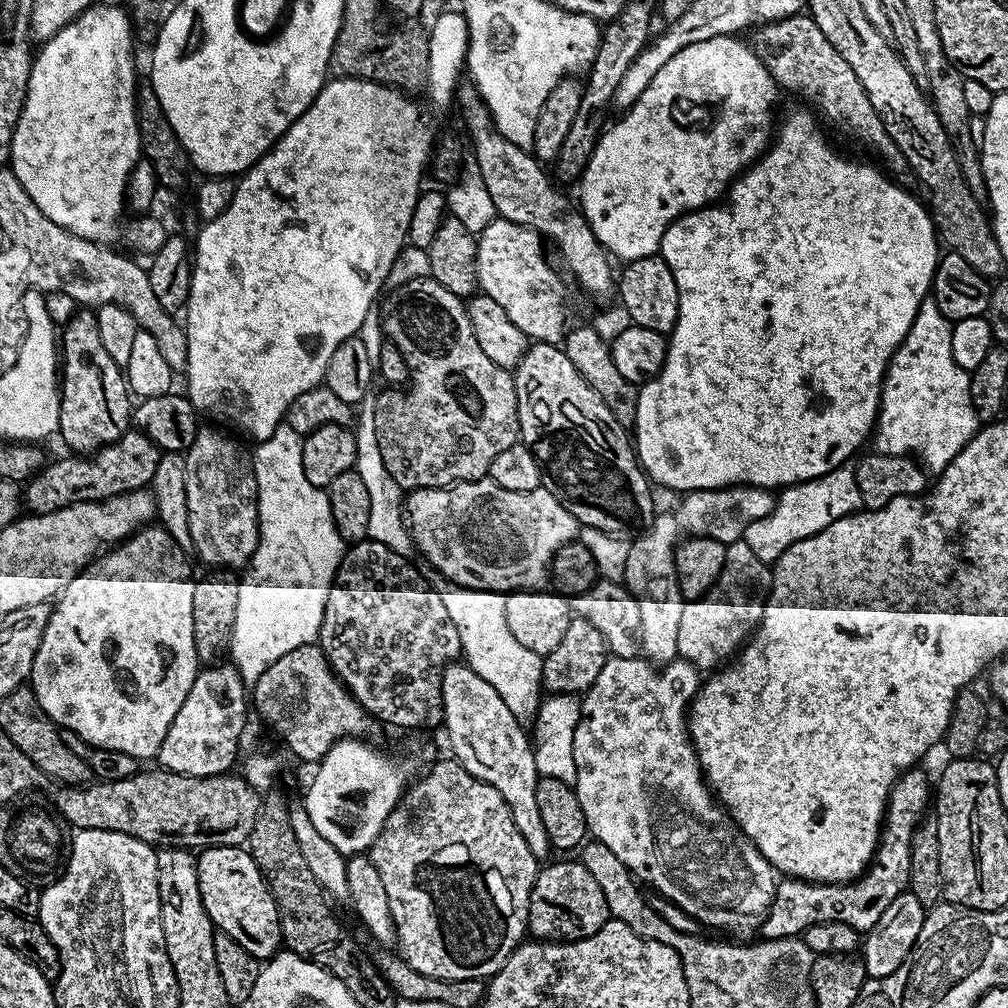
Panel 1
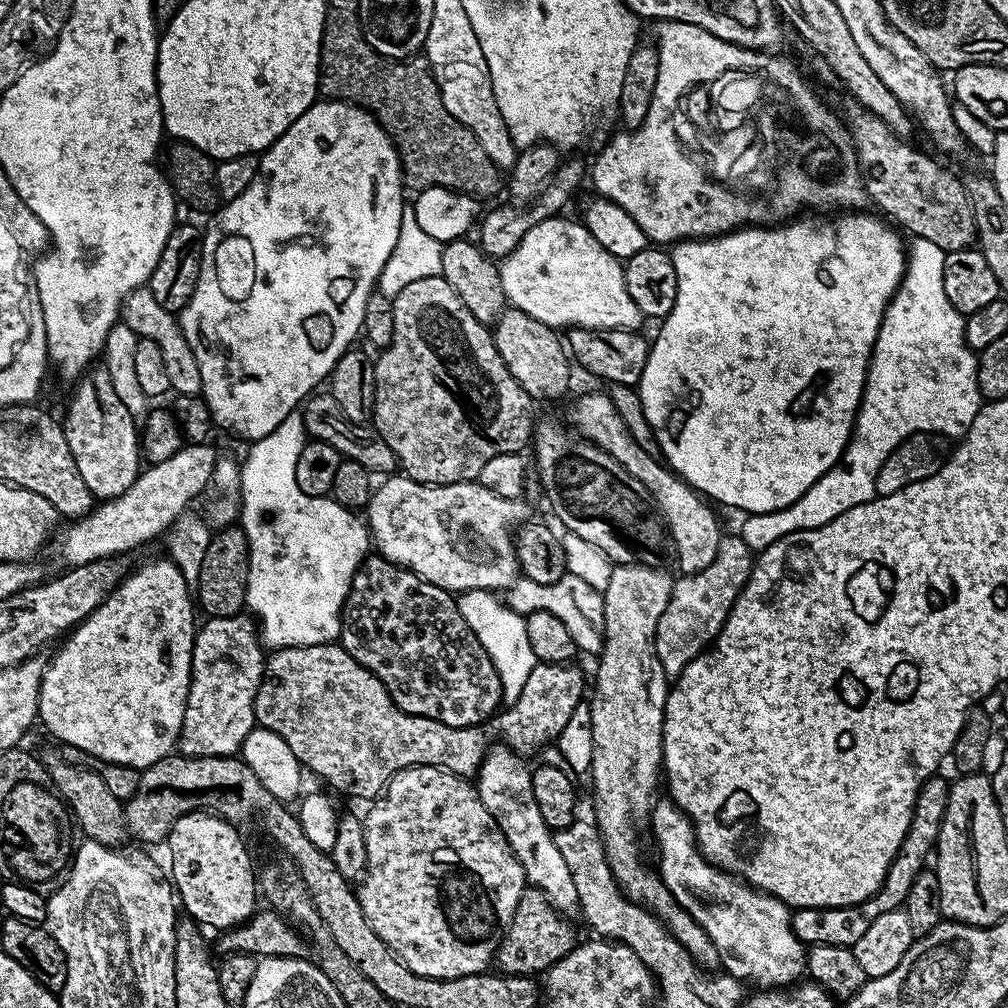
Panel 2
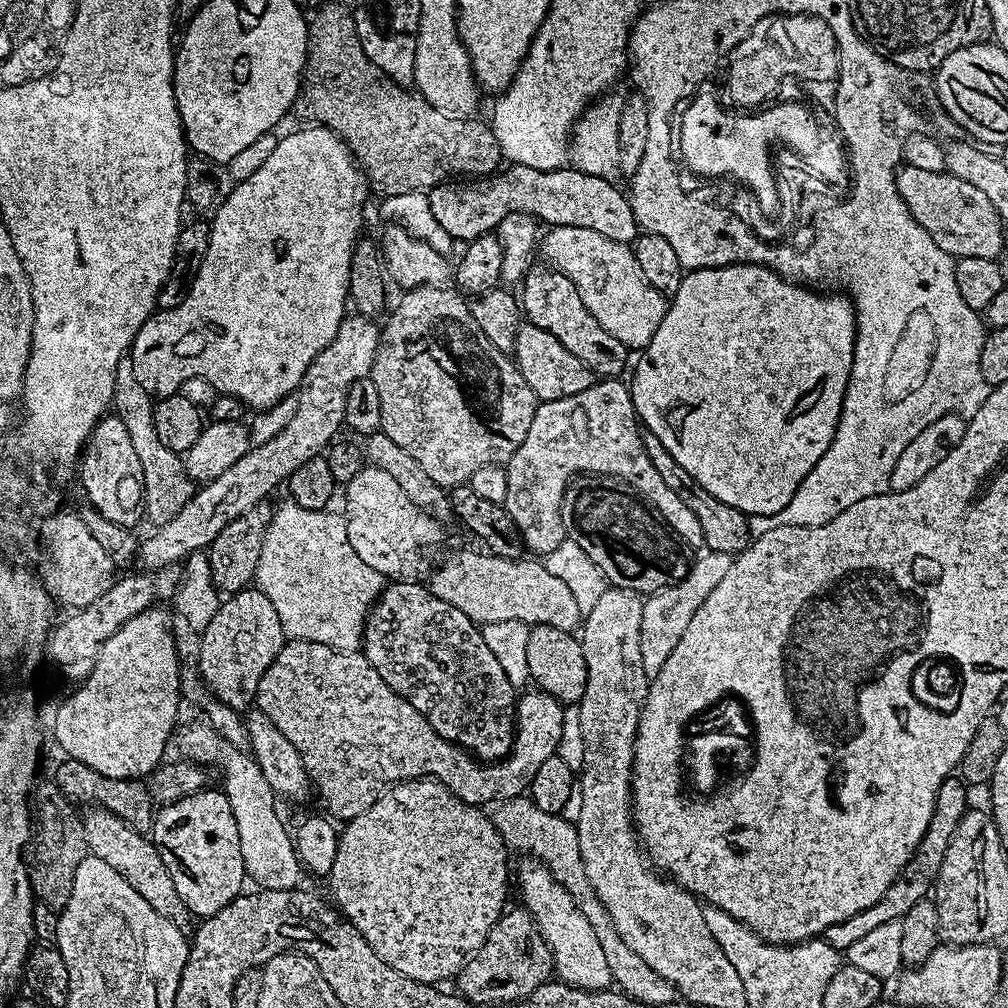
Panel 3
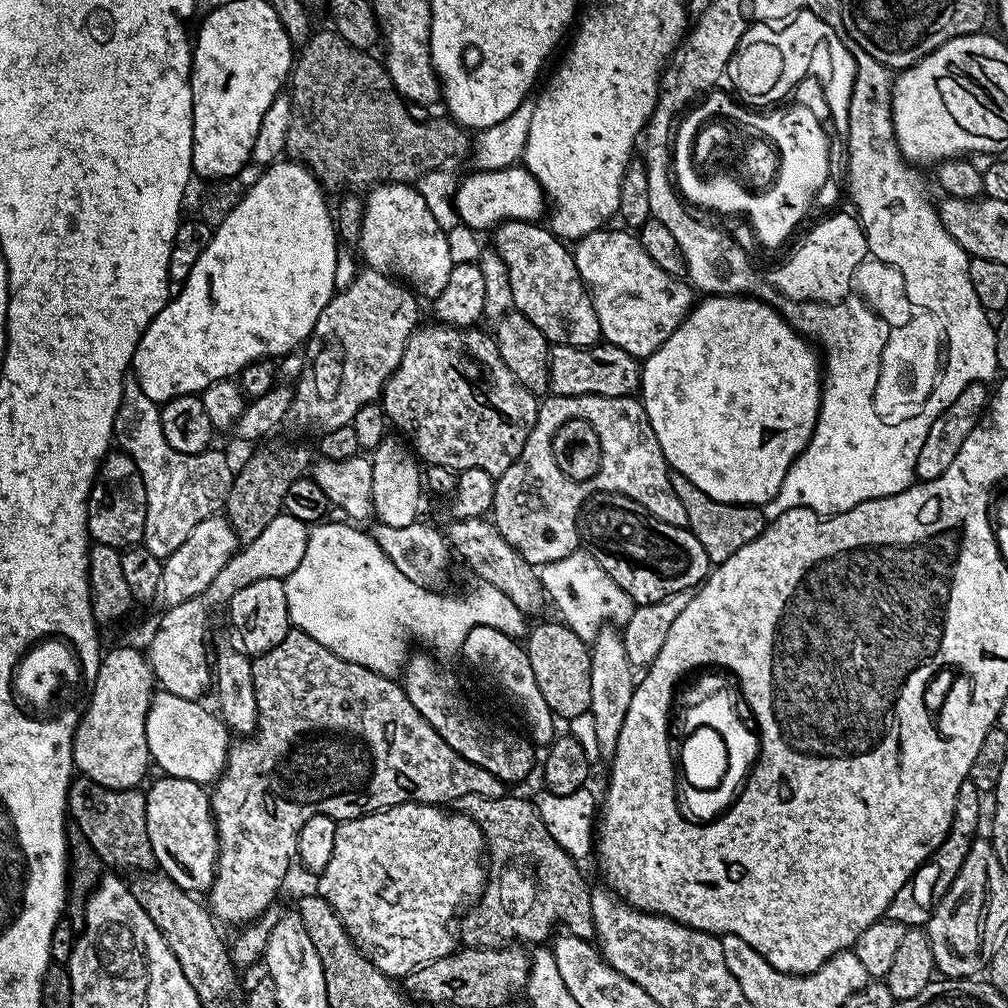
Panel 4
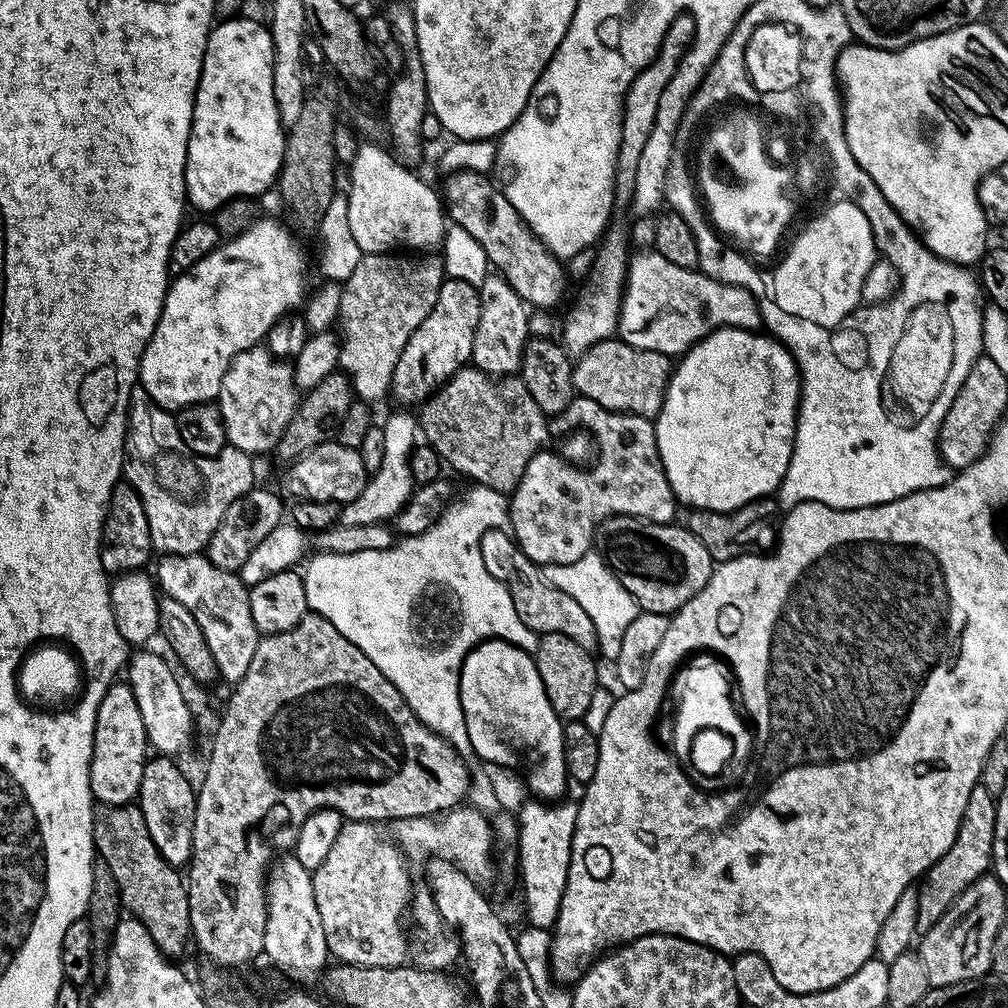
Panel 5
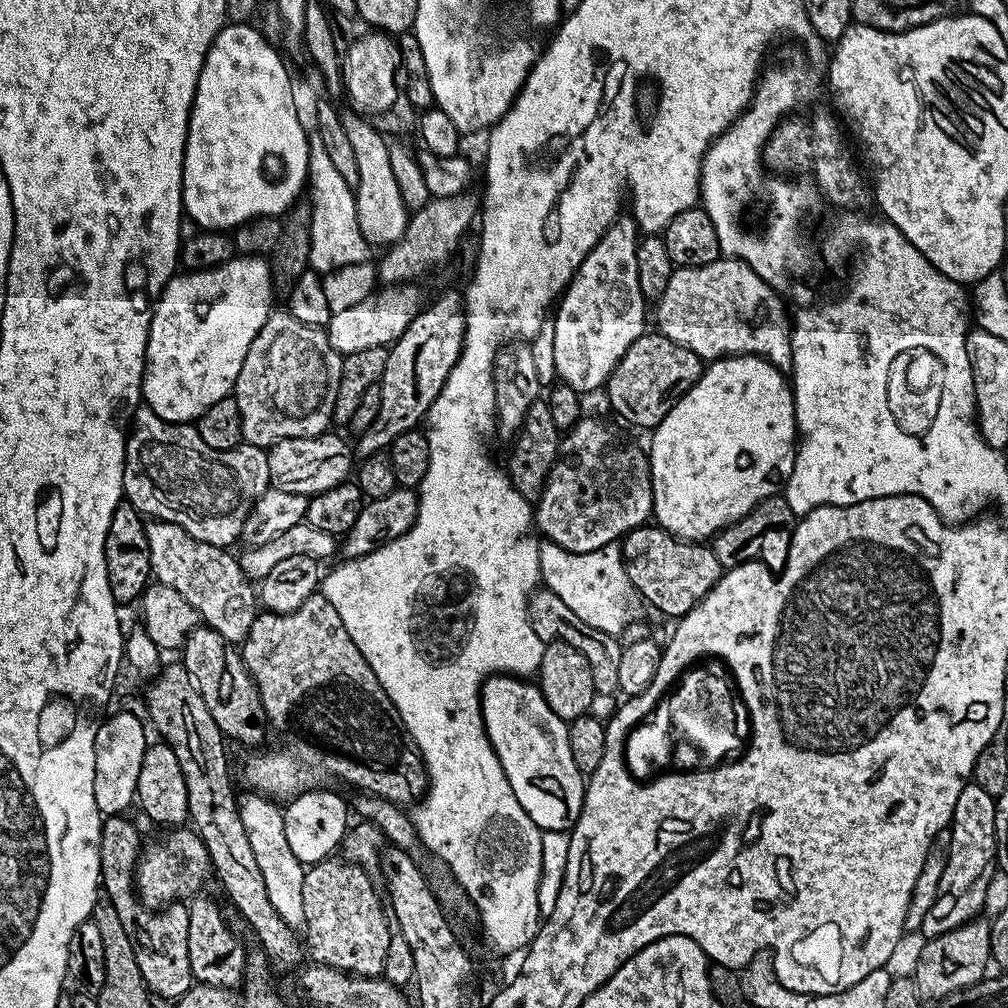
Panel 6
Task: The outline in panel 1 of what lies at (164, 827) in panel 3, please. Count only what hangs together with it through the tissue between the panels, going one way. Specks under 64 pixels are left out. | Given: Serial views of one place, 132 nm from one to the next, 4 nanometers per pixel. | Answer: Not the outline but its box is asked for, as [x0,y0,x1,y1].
[196,846,282,962]

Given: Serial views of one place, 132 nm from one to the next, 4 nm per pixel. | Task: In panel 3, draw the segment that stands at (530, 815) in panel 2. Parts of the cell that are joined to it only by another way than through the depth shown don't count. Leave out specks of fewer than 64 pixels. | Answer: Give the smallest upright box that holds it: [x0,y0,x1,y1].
[520,858,614,992]

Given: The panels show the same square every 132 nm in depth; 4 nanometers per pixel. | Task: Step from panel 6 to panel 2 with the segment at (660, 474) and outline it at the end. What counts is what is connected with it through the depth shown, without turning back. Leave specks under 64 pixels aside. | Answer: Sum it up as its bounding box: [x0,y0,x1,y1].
[638,210,906,514]

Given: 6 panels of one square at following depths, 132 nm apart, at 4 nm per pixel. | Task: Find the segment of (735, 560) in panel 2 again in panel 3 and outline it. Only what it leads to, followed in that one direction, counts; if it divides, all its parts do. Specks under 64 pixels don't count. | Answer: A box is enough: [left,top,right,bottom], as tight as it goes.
[640,551,733,681]

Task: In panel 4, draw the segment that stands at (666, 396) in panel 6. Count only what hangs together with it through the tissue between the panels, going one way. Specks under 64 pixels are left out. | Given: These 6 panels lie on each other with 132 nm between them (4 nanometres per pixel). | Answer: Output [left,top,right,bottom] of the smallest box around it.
[548,342,641,396]

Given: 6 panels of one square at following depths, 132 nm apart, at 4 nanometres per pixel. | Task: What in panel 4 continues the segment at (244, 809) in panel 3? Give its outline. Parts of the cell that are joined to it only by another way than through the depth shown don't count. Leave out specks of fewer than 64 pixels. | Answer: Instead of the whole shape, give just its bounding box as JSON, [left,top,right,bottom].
[146,689,232,786]

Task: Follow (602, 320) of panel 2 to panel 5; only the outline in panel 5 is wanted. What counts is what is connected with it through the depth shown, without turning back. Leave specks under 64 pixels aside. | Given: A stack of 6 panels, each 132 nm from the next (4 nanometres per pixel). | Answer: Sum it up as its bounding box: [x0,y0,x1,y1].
[616,250,761,358]

